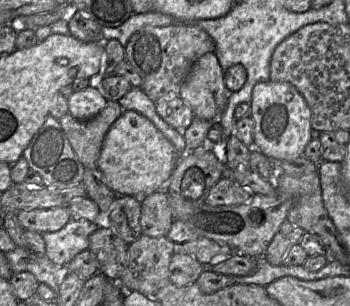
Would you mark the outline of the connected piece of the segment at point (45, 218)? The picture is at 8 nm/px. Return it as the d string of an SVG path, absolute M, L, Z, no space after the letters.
M60 206L50 209L22 210L17 213L17 219L23 230L42 234L59 231L71 220L71 217L68 206Z

